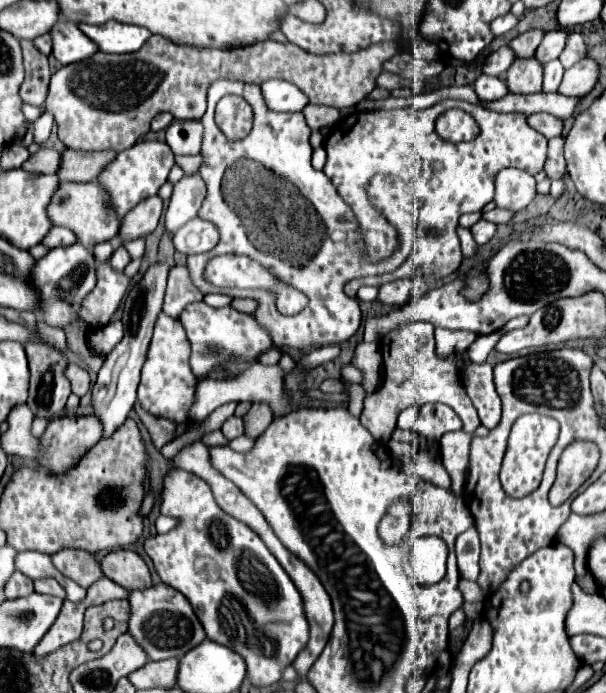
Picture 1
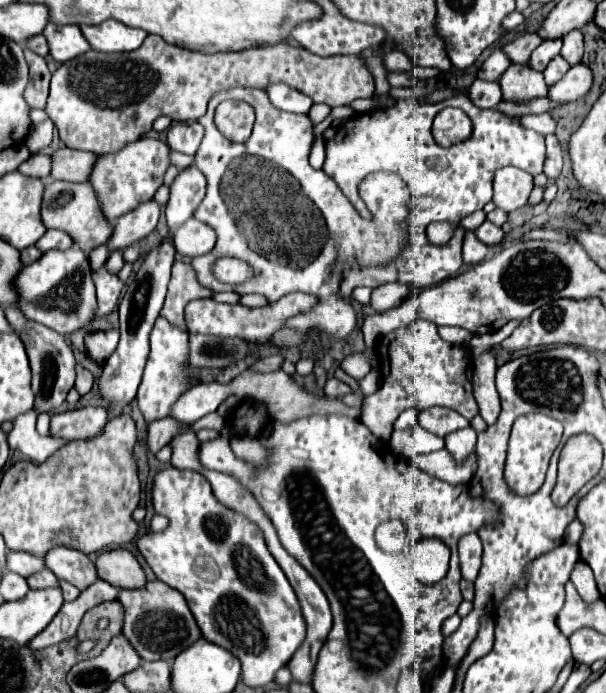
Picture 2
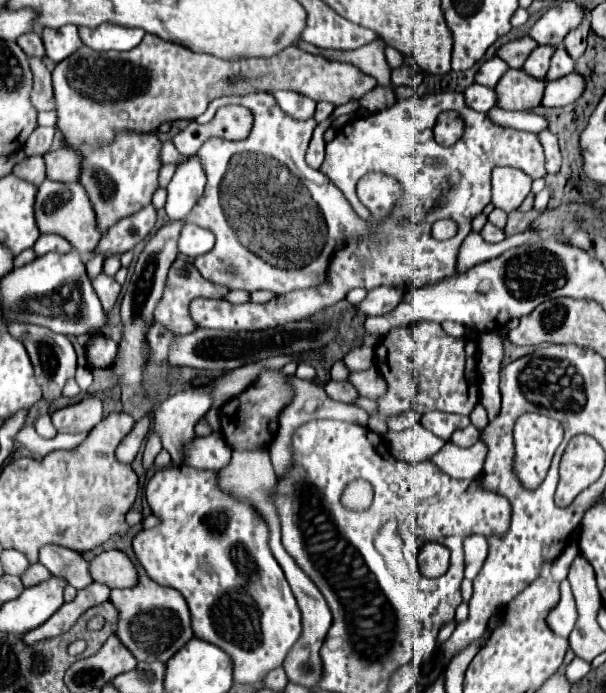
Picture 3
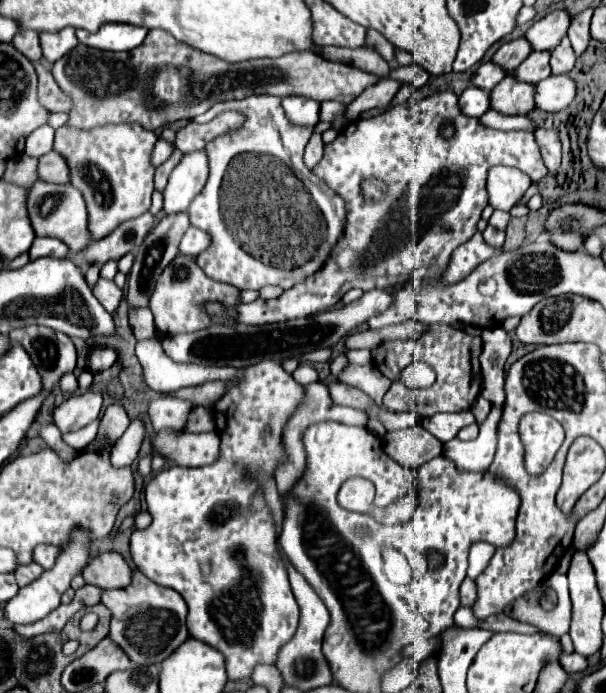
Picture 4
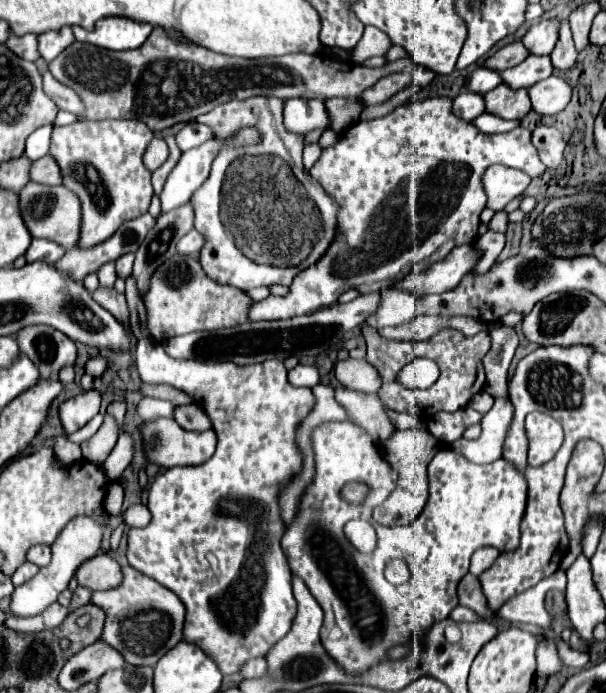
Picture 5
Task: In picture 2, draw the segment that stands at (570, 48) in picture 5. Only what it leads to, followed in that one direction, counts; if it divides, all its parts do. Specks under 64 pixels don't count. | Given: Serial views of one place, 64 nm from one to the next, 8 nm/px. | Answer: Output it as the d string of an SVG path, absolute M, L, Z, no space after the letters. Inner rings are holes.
M558 54L558 56L554 56L554 58L552 58L552 62L548 64L548 68L544 70L546 84L548 84L548 86L556 84L556 80L560 80L568 70L570 70L570 64L568 64L560 54Z

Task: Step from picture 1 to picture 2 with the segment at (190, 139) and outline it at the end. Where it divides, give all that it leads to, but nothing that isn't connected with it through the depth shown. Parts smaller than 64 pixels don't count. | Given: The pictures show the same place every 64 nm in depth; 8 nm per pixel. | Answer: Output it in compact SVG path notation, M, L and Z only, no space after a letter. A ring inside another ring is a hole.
M184 122L168 128L168 146L182 154L196 154L204 138L204 128L200 122Z

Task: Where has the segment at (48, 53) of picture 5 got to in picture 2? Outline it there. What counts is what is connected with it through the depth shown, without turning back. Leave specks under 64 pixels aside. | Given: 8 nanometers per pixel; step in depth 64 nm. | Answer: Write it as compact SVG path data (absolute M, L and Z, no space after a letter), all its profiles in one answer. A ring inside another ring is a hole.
M48 24L42 34L48 40L50 56L56 62L66 62L70 58L80 56L80 52L90 50L90 44L84 40L84 36L80 34L80 28L76 24L68 24L68 26Z

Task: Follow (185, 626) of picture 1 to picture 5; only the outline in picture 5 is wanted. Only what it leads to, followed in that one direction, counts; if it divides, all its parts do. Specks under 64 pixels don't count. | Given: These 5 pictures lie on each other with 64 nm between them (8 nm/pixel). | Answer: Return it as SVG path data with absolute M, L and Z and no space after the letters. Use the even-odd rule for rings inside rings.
M122 564L122 584L112 590L94 592L90 602L106 612L100 640L118 650L126 664L154 666L170 648L182 640L186 608L180 598L128 564Z

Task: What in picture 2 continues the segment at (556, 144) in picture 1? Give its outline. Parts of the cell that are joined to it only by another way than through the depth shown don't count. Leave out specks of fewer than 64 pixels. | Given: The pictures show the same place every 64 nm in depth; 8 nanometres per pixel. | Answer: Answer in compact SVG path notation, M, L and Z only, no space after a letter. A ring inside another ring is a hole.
M548 134L546 136L546 162L544 162L544 174L554 180L558 178L562 170L562 148L560 148L560 142L554 134Z

